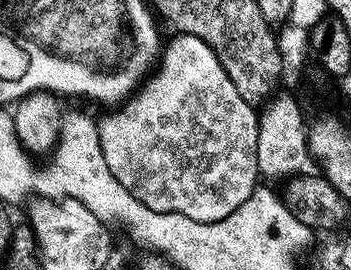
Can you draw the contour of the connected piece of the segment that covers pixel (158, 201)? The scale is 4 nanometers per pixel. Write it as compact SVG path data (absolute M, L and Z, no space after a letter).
M178 35L175 40L166 45L159 67L156 72L145 82L133 99L128 101L125 107L116 109L115 113L107 117L99 124L100 140L102 142L105 158L109 168L120 184L127 188L133 197L147 208L157 213L183 214L199 223L219 223L239 210L247 200L257 192L257 180L261 175L258 168L258 146L259 146L259 120L258 109L241 98L237 86L229 78L223 68L216 52L203 40L199 38Z

